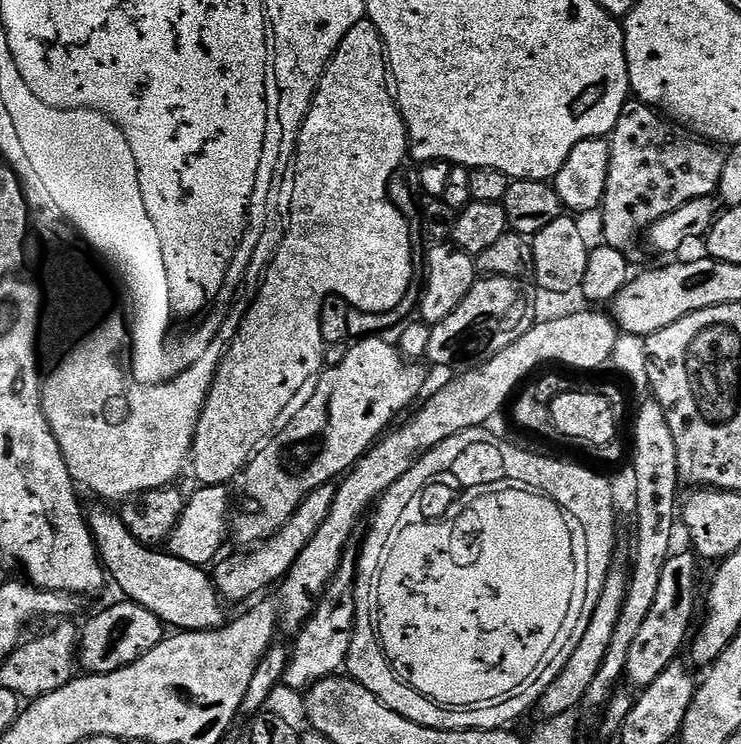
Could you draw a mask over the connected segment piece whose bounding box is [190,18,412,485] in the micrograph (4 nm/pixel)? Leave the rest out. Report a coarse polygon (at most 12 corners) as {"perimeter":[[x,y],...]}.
{"perimeter":[[384,43],[316,88],[292,213],[190,453],[227,485],[310,402],[327,296],[395,312],[412,228]]}

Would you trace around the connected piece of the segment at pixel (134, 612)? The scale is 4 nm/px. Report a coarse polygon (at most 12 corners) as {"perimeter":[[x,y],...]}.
{"perimeter":[[121,599],[80,632],[85,673],[114,674],[166,638],[146,606]]}

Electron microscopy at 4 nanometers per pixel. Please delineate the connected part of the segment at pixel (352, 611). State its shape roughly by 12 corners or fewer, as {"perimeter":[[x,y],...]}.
{"perimeter":[[345,555],[295,633],[283,687],[307,690],[347,665],[355,555]]}

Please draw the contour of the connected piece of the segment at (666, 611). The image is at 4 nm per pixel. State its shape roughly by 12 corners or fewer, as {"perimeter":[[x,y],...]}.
{"perimeter":[[669,556],[624,671],[649,688],[694,628],[696,564]]}

